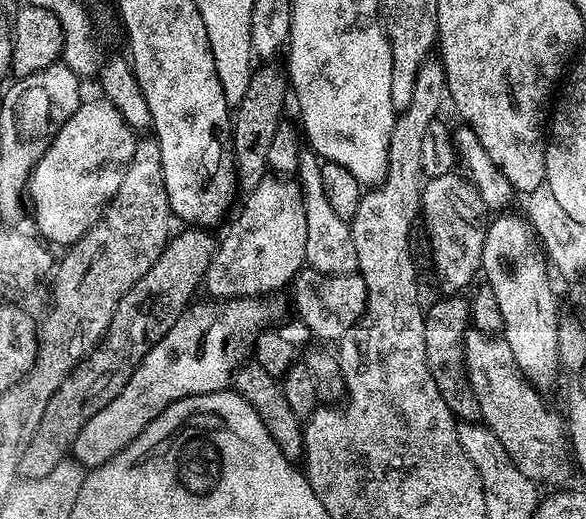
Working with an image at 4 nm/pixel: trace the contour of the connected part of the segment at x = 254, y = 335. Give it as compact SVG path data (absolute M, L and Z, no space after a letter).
M257 298L230 300L222 308L225 308L222 312L205 312L194 320L182 318L160 342L150 347L144 359L134 369L133 377L123 390L123 394L119 394L119 398L115 398L99 414L95 414L95 418L91 418L91 422L79 434L71 453L76 463L89 470L98 468L100 464L106 464L108 460L118 456L131 441L138 440L147 425L156 420L166 408L189 396L226 391L234 383L239 369L246 363L244 360L254 355L257 340L261 333L266 331L268 324L265 323L269 320L269 308L265 302Z

